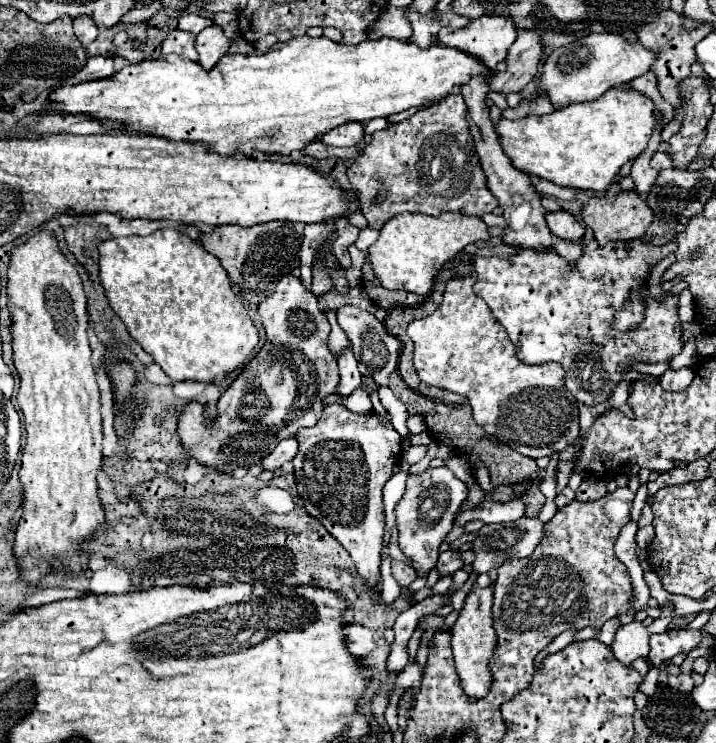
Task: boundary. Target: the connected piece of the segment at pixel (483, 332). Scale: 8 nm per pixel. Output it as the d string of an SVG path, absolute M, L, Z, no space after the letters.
M455 278L447 282L441 306L429 318L421 318L409 324L407 336L415 342L413 364L421 382L465 396L473 408L475 422L487 434L505 438L507 444L519 454L541 458L551 456L553 452L561 452L569 442L575 442L579 436L579 408L577 400L573 400L571 392L565 388L565 370L531 368L519 362L505 328L495 320L485 300L481 300L473 292L475 282L475 278Z

